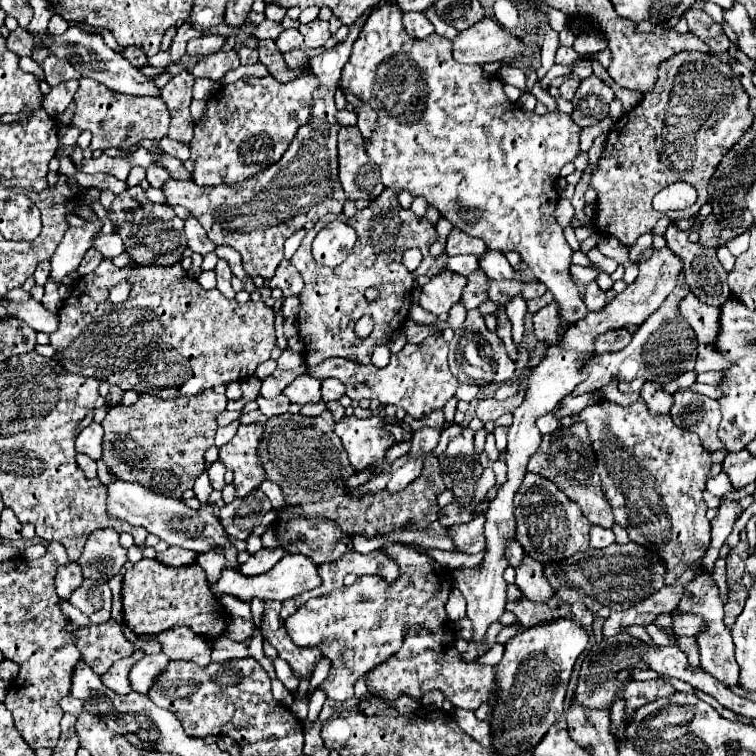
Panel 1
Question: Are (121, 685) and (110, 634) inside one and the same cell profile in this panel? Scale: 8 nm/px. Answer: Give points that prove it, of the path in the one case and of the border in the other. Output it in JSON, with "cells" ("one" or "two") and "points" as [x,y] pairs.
{"cells":"two","points":[[101,676],[111,668],[111,665],[115,664],[115,661],[130,657],[136,650]]}

